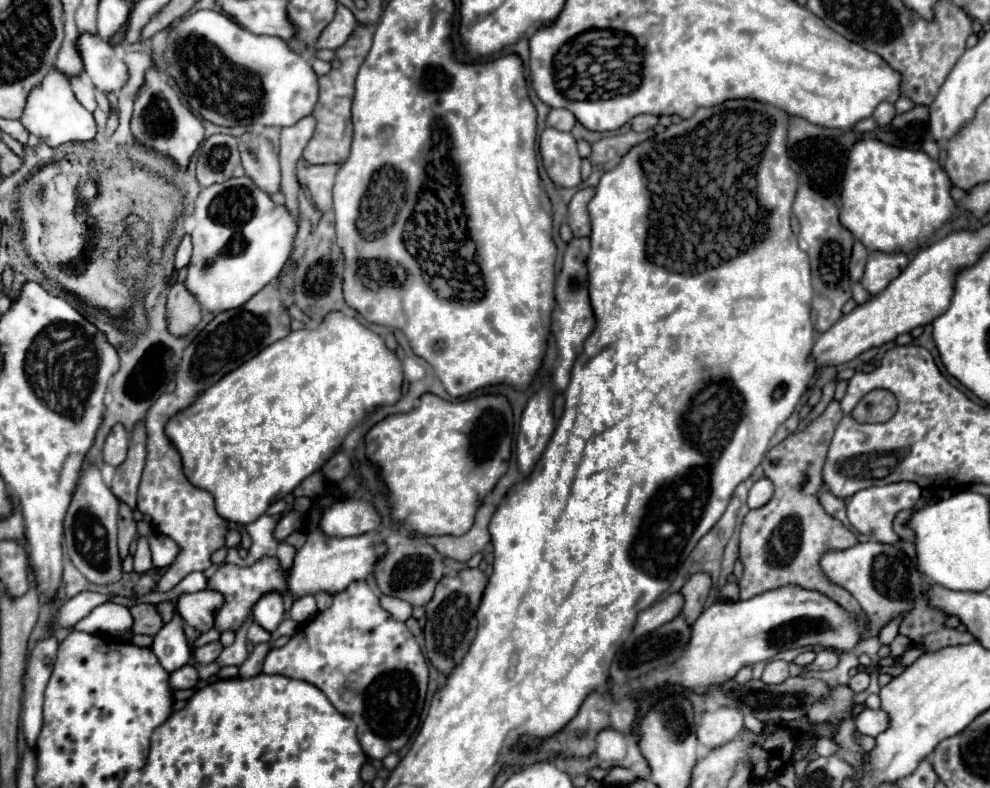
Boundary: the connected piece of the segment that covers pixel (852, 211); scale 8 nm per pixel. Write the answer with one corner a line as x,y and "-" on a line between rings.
862,139
858,141
848,155
844,189
842,189
842,211
840,223
852,231
852,235
868,247
868,251
884,251
884,253
910,253
922,247
934,233
952,219
956,211
956,201
950,197
952,181
948,179
944,167
928,157
922,150
898,149
886,145
878,139

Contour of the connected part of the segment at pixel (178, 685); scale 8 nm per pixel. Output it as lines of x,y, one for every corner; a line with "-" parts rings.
184,665
170,675
172,689
192,689
198,683
198,669
194,665

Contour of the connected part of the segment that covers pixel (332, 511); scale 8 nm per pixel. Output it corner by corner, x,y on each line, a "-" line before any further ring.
340,499
320,519
320,531
334,537
354,537
380,525
374,505
364,499

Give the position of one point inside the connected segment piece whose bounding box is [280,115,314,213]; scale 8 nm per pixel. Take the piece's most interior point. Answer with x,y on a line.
293,139

